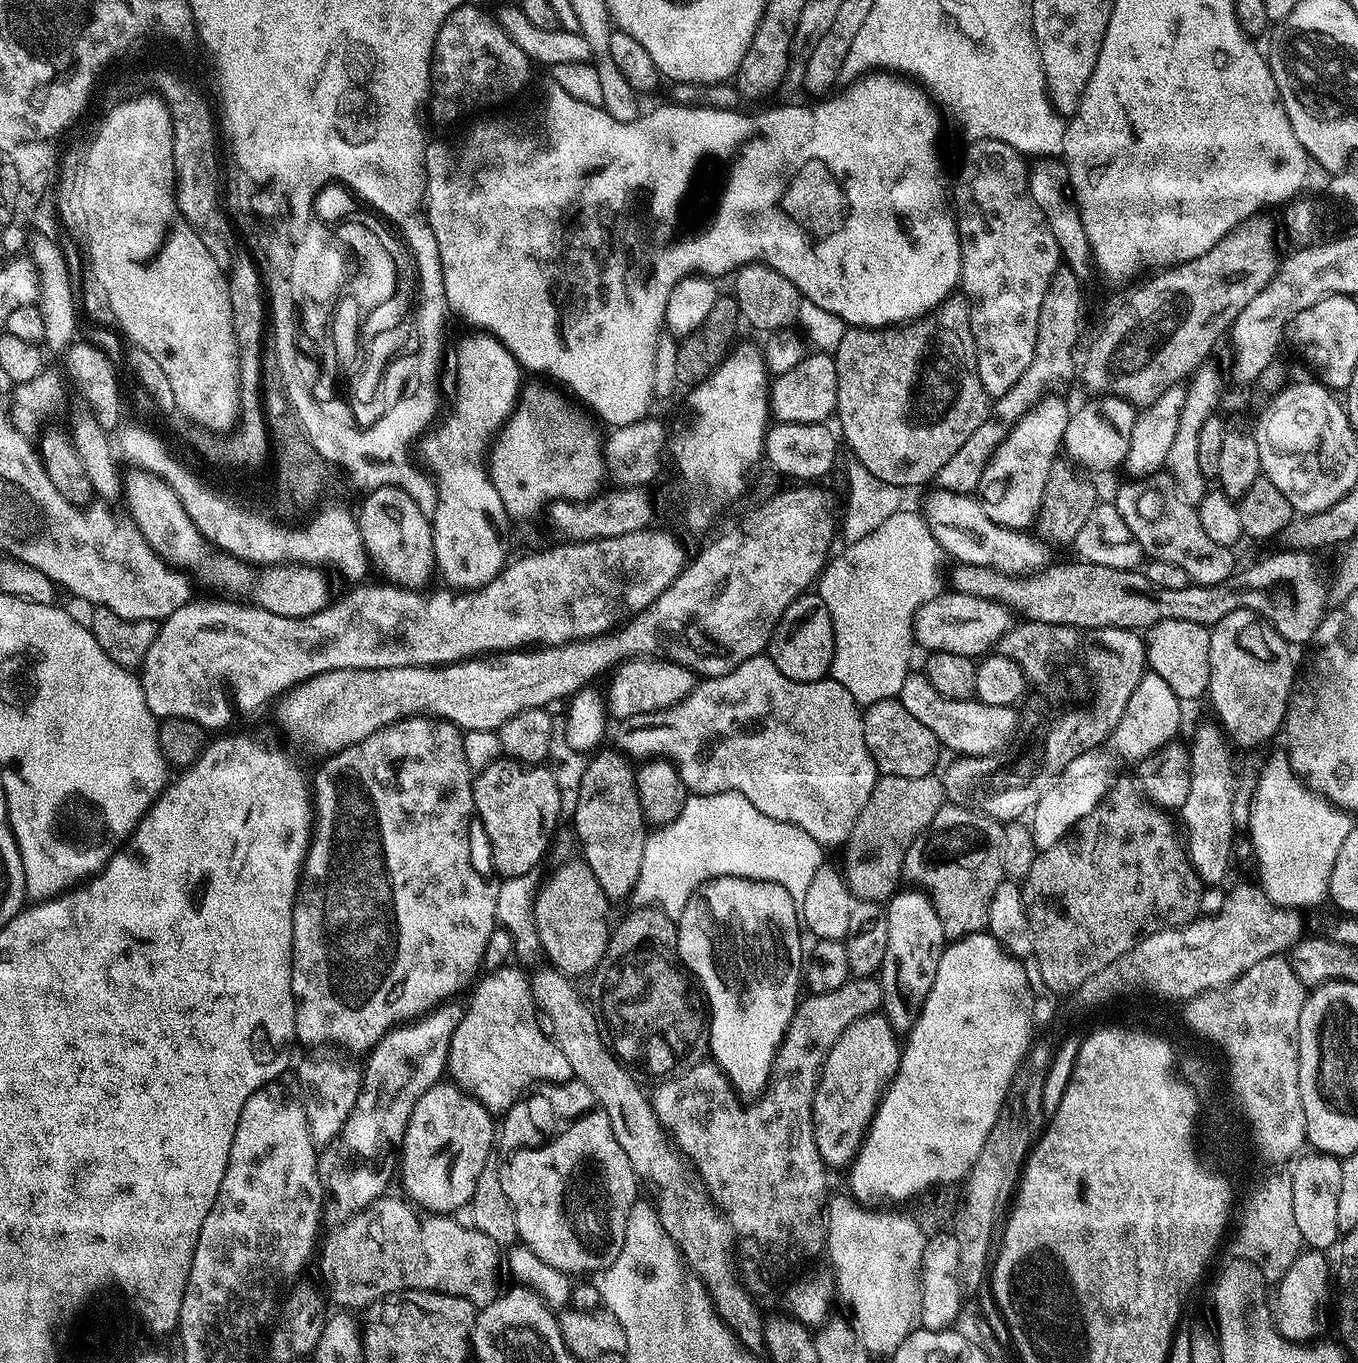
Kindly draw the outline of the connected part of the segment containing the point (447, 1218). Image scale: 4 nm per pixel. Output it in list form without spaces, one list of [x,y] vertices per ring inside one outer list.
[[[385,1194],[379,1200],[374,1201],[368,1208],[363,1208],[357,1216],[352,1216],[344,1225],[335,1229],[336,1234],[328,1242],[328,1272],[332,1275],[332,1296],[337,1300],[337,1305],[343,1306],[348,1310],[367,1309],[368,1305],[375,1300],[380,1300],[384,1296],[388,1296],[392,1292],[402,1292],[409,1288],[418,1288],[422,1292],[441,1292],[447,1296],[457,1296],[458,1298],[466,1298],[472,1304],[483,1306],[494,1302],[498,1295],[496,1289],[496,1279],[500,1276],[500,1268],[502,1272],[502,1252],[494,1241],[486,1238],[486,1234],[482,1234],[477,1228],[469,1226],[467,1223],[459,1224],[456,1218],[448,1214],[428,1214],[420,1221],[421,1213],[415,1207],[409,1206],[399,1195]]]

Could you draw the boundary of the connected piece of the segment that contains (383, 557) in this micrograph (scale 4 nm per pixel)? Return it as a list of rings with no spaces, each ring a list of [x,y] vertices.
[[[396,484],[371,489],[360,504],[358,523],[364,539],[368,563],[381,572],[387,583],[397,588],[424,590],[437,571],[434,538],[429,513],[416,498]]]

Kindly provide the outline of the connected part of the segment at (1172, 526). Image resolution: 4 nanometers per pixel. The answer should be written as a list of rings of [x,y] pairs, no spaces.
[[[1157,474],[1136,478],[1128,483],[1132,484],[1124,484],[1117,490],[1114,503],[1130,534],[1140,543],[1145,557],[1182,566],[1189,581],[1194,584],[1222,584],[1232,579],[1238,568],[1235,551],[1218,546],[1218,542],[1206,535],[1193,505],[1181,500],[1179,495],[1167,496],[1164,493],[1164,488],[1173,487],[1171,476]]]

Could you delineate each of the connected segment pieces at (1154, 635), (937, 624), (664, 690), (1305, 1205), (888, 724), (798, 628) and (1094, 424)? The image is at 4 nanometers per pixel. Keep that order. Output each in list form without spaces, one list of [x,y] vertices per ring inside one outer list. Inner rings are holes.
[[[1163,620],[1147,629],[1147,667],[1158,678],[1166,681],[1166,686],[1174,690],[1181,702],[1196,700],[1208,691],[1210,682],[1210,631],[1205,625],[1185,620]]]
[[[945,591],[933,600],[927,600],[916,610],[914,640],[917,645],[928,648],[929,653],[953,652],[963,656],[980,658],[989,650],[995,649],[1002,634],[1010,627],[1009,609],[998,602],[986,598],[974,598],[970,594]]]
[[[655,658],[625,660],[611,673],[610,679],[608,696],[606,692],[606,712],[611,719],[613,716],[616,720],[632,720],[640,715],[648,718],[651,712],[659,714],[665,708],[682,702],[698,683],[696,673],[686,666]]]
[[[1308,1150],[1291,1165],[1290,1171],[1293,1176],[1294,1217],[1303,1243],[1312,1250],[1328,1250],[1342,1235],[1338,1230],[1338,1193],[1342,1188],[1340,1160],[1324,1152]]]
[[[899,699],[883,700],[867,705],[863,709],[864,733],[866,746],[876,763],[877,773],[885,776],[901,776],[902,778],[922,778],[933,775],[937,771],[936,759],[942,753],[940,741],[902,706]]]
[[[819,594],[799,596],[786,606],[772,635],[770,655],[774,666],[794,682],[814,682],[829,675],[834,658],[834,626],[830,610]]]
[[[1117,396],[1092,398],[1089,404],[1073,411],[1066,422],[1066,434],[1062,445],[1067,459],[1081,469],[1089,468],[1092,472],[1112,472],[1119,469],[1126,458],[1126,450],[1130,450],[1130,434],[1134,431],[1137,409]]]

